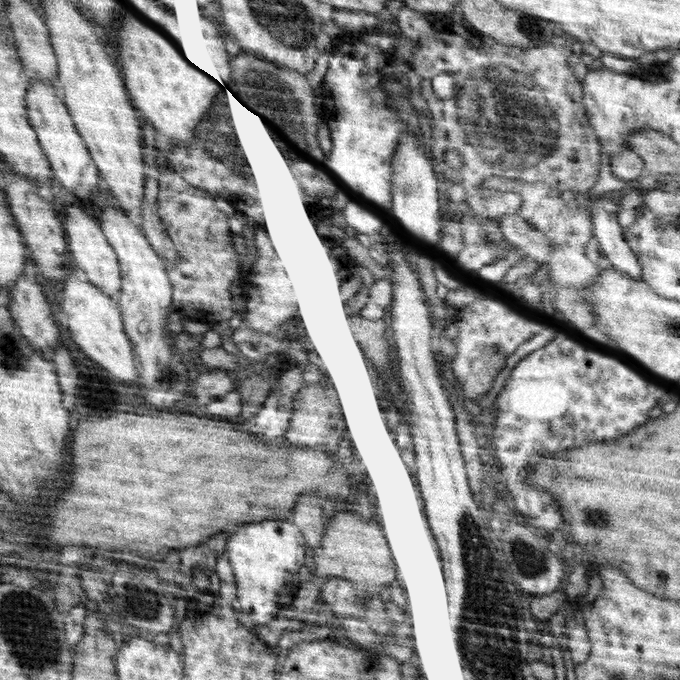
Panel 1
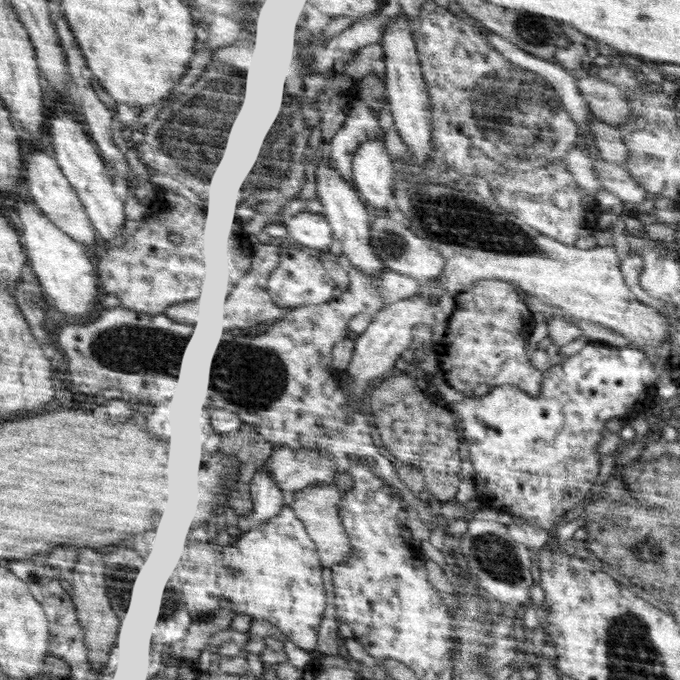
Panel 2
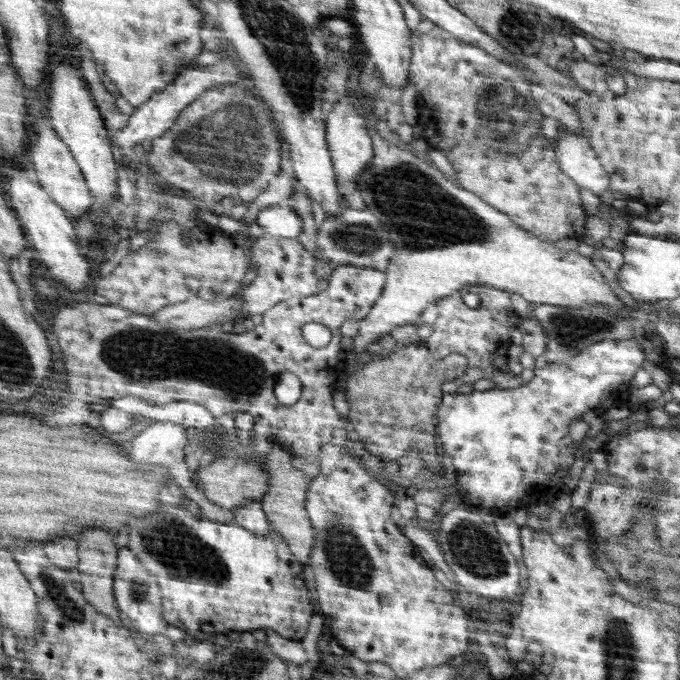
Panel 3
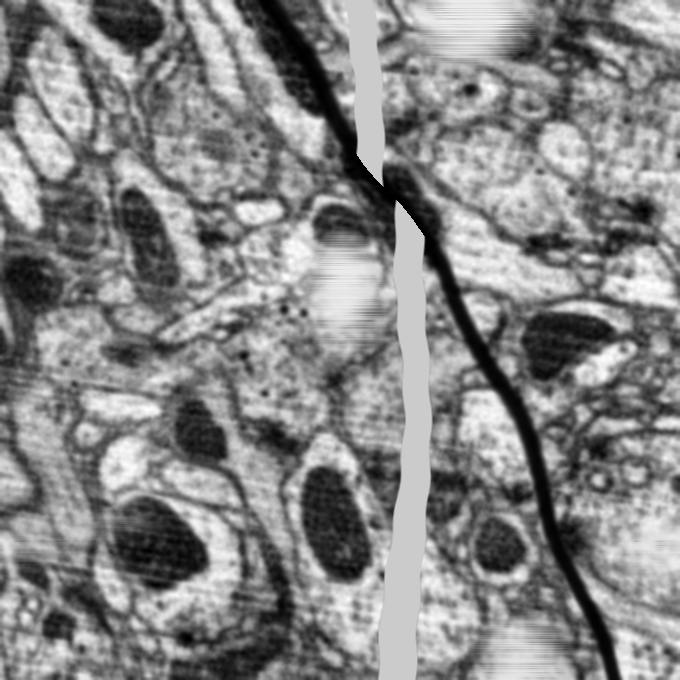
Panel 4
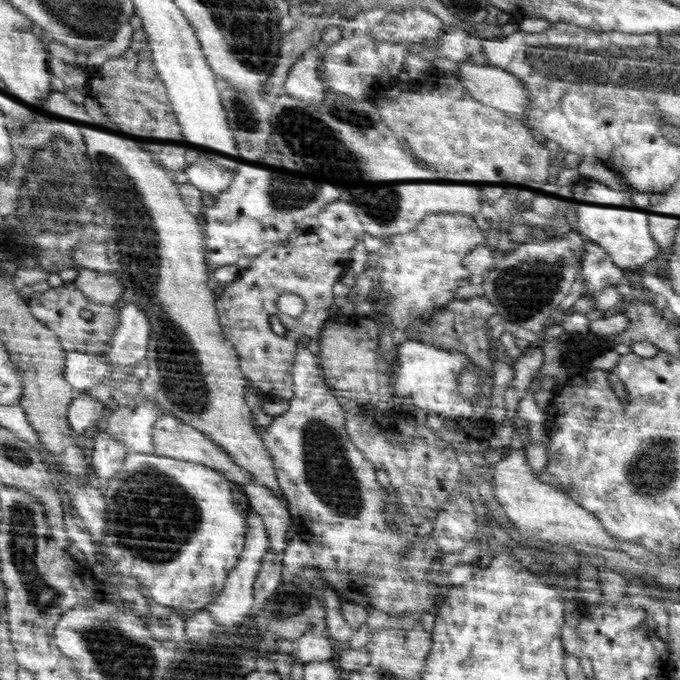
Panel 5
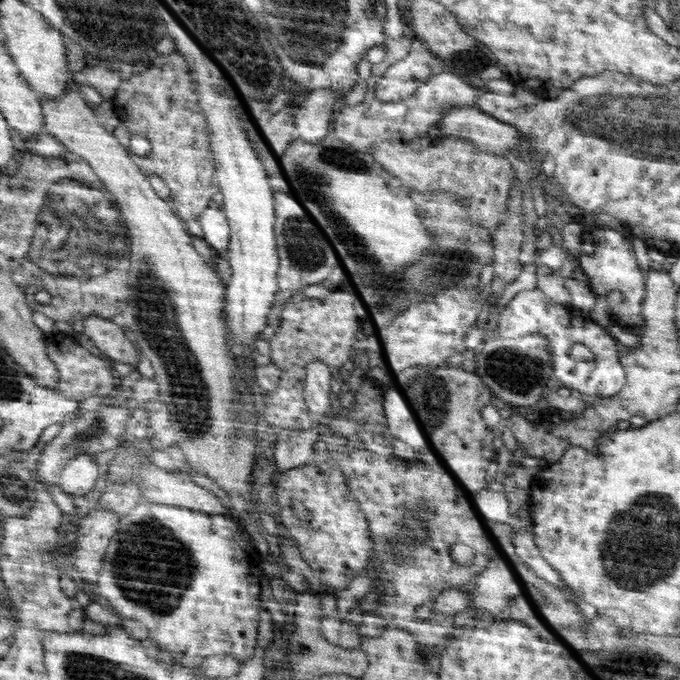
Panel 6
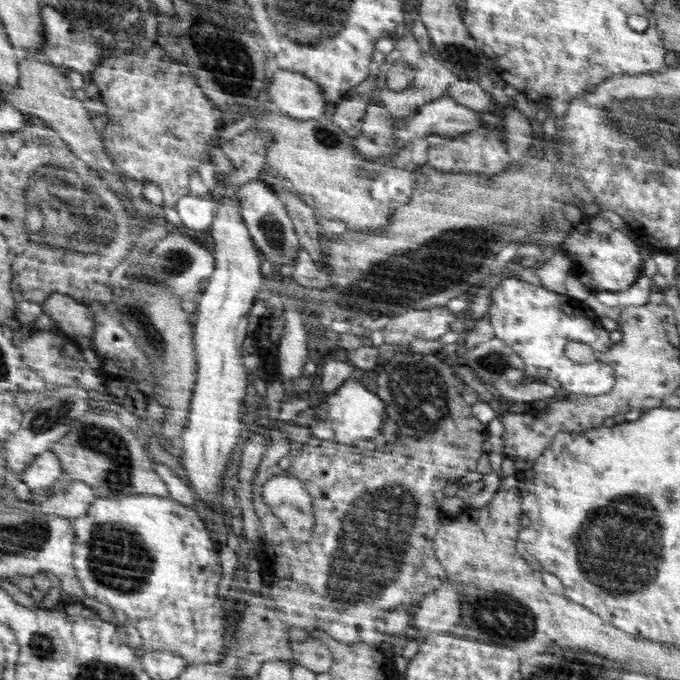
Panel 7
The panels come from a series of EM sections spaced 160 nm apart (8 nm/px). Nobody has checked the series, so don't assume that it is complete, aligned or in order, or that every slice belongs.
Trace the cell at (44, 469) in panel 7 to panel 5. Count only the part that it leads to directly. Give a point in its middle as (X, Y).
(85, 413)

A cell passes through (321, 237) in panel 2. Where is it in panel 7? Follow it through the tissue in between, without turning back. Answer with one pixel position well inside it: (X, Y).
(197, 213)

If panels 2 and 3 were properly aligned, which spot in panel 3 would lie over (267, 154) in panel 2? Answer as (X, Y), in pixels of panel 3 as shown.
(253, 151)

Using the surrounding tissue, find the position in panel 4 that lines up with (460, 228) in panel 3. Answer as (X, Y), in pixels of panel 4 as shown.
(456, 236)

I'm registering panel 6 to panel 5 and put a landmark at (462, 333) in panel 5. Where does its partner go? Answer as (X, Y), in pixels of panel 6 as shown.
(461, 406)

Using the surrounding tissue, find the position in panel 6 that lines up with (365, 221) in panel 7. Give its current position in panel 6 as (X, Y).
(364, 233)

